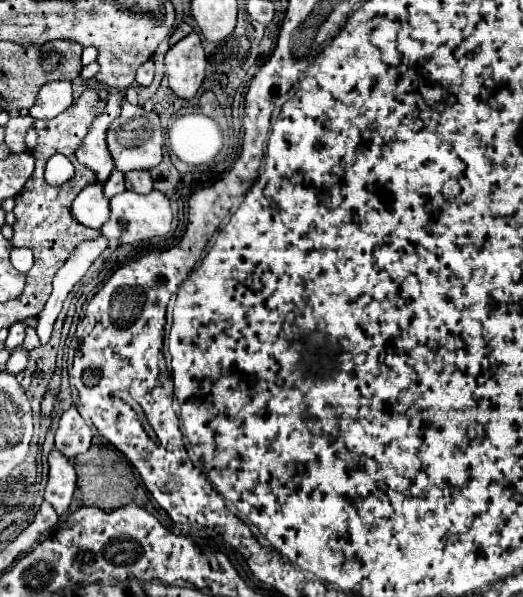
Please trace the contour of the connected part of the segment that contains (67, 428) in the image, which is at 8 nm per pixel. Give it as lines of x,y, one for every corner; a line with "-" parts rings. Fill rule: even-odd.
75,407
67,409
61,415
59,429
55,433
55,447
65,457
75,457
79,453
85,453
91,445
91,429
79,415

